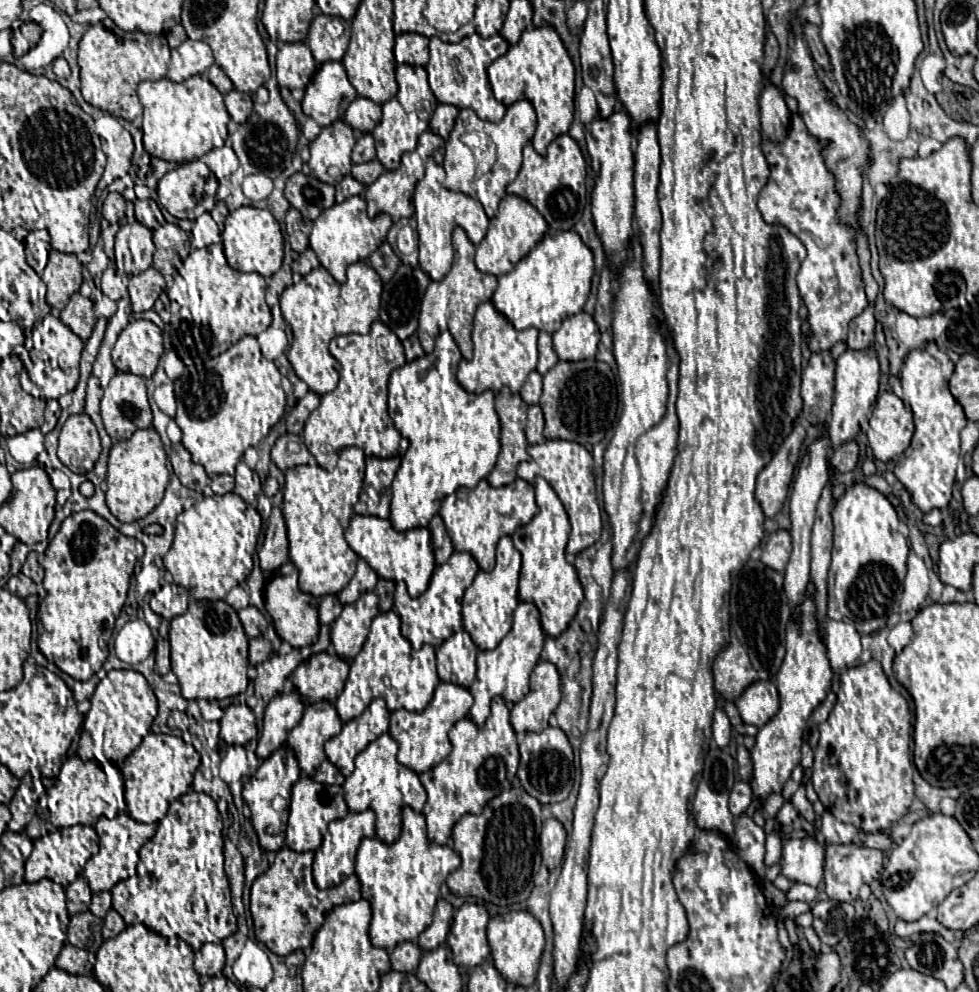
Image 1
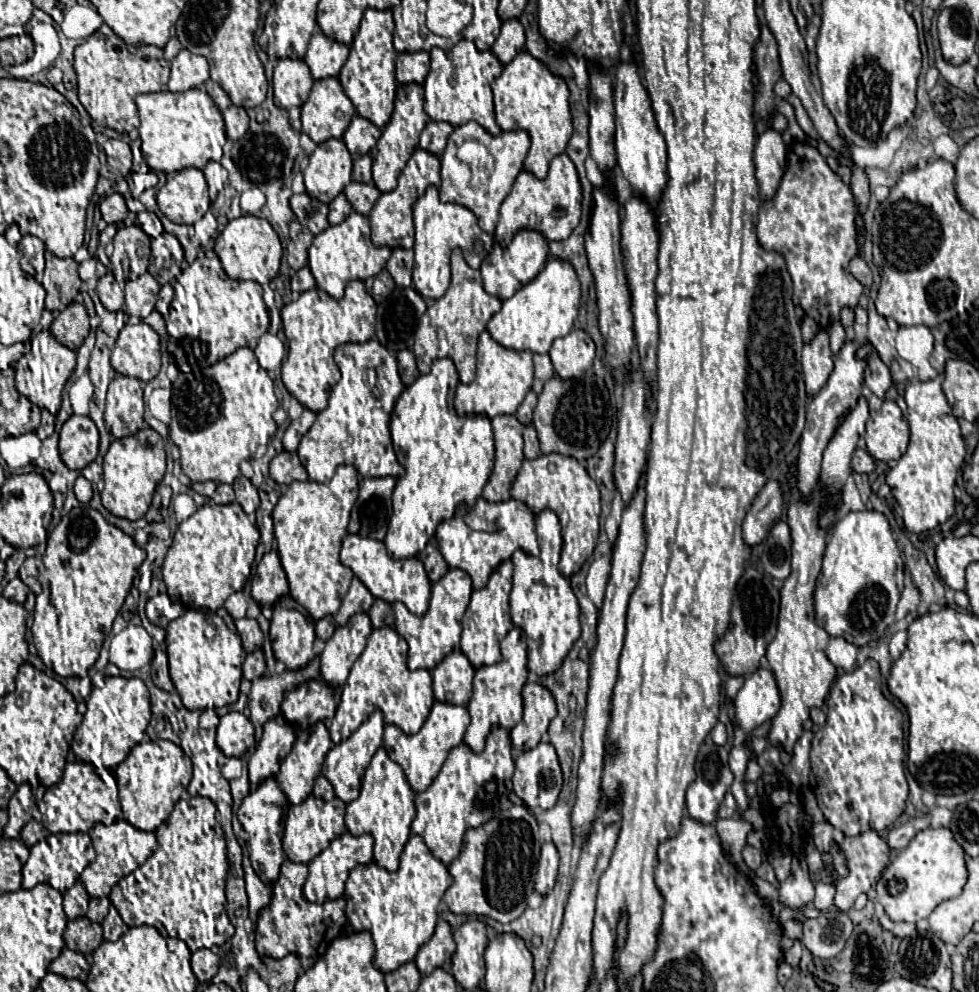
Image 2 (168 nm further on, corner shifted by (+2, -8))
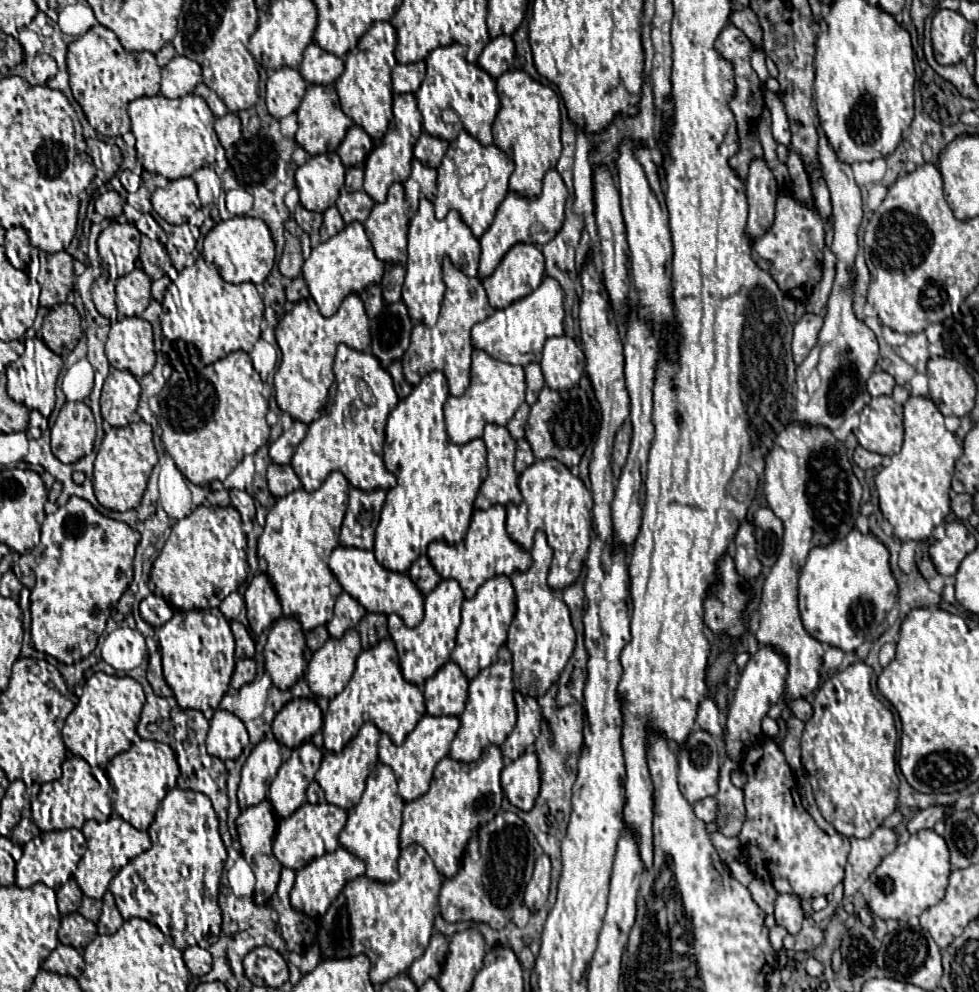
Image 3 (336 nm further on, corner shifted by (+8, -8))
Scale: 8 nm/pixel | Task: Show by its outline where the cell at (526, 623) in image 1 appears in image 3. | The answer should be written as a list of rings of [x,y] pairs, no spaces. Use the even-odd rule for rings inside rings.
[[[507,645],[499,649],[499,661],[489,665],[487,669],[479,671],[479,675],[469,683],[469,699],[465,705],[461,719],[461,727],[451,743],[451,757],[463,763],[475,761],[483,747],[487,745],[501,745],[515,727],[517,711],[513,701],[513,665],[511,665],[511,651]]]

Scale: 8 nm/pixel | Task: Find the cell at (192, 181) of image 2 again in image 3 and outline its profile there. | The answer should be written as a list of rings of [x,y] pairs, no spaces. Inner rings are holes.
[[[191,177],[169,181],[165,187],[155,189],[151,203],[159,217],[171,225],[183,225],[201,207],[197,197],[197,185]]]

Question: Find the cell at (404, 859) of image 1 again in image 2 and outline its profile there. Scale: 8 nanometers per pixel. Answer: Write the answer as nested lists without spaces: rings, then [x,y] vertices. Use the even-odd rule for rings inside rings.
[[[413,835],[401,853],[401,865],[395,873],[389,873],[377,863],[359,865],[349,873],[343,893],[347,903],[347,925],[343,933],[371,933],[375,943],[375,965],[383,973],[389,973],[413,961],[417,949],[429,941],[435,931],[439,901],[451,881],[447,867],[431,855],[419,835]]]

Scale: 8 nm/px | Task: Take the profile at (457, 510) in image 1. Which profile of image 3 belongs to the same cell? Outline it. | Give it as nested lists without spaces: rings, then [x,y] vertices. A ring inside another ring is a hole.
[[[493,505],[489,509],[475,509],[465,537],[455,545],[449,545],[447,541],[433,541],[427,549],[427,557],[441,577],[445,579],[453,577],[459,581],[465,597],[473,597],[475,591],[487,579],[499,573],[511,575],[515,569],[529,569],[531,565],[531,553],[519,543],[515,543],[505,529],[505,507],[503,505]]]

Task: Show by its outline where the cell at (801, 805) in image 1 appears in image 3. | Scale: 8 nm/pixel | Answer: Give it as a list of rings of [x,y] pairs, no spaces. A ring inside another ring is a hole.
[[[879,827],[869,839],[851,839],[851,851],[847,857],[847,867],[843,878],[844,895],[851,897],[869,879],[875,867],[885,855],[889,855],[897,845],[897,835],[893,829]]]

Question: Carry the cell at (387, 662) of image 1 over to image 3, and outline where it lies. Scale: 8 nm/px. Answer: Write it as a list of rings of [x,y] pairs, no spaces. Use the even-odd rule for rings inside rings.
[[[385,637],[357,657],[355,671],[349,683],[339,695],[331,699],[323,723],[325,749],[327,751],[343,749],[343,745],[351,741],[351,737],[361,729],[365,721],[373,721],[381,731],[385,731],[391,737],[395,745],[401,745],[423,715],[425,715],[425,697],[417,685],[405,681],[399,669],[395,643],[391,637]]]

